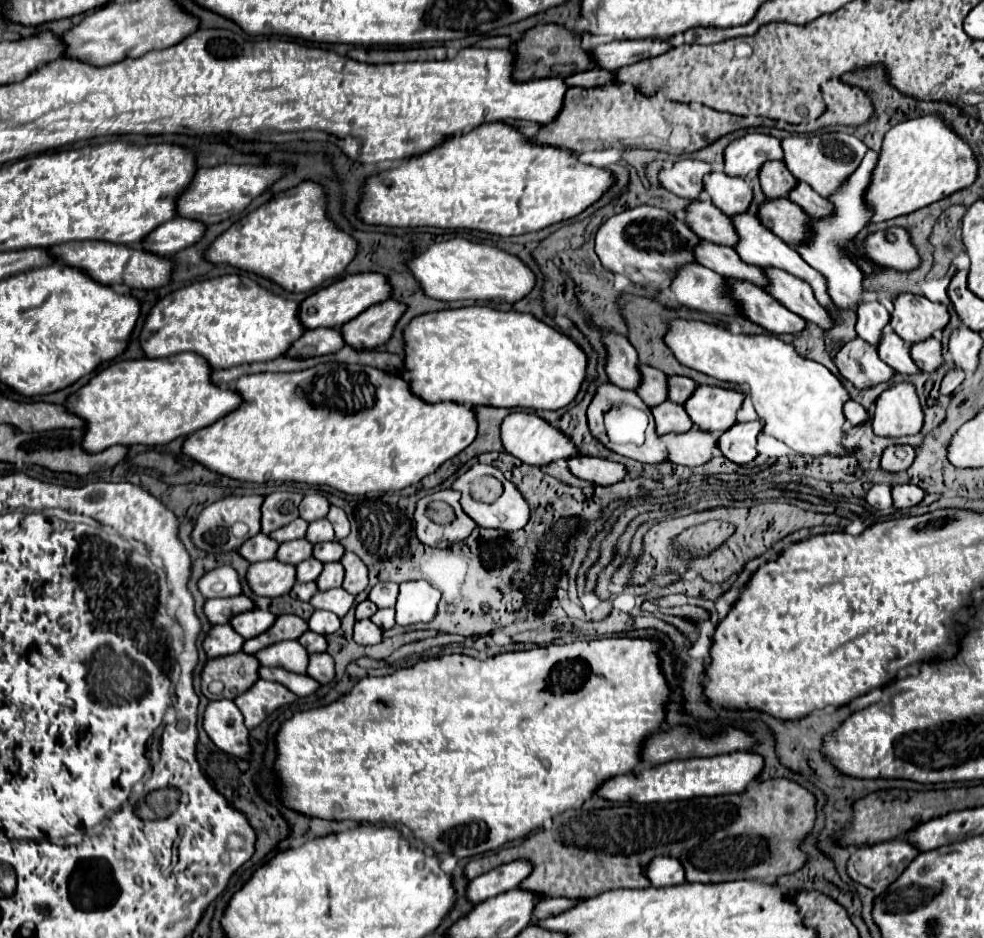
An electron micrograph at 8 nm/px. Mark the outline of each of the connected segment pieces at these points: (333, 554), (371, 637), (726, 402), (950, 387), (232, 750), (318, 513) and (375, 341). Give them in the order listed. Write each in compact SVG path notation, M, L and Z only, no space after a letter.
M326 541L326 543L316 543L314 545L314 557L320 559L322 563L330 563L330 561L340 561L340 557L344 555L344 547L340 545L340 541Z
M370 619L356 621L356 625L354 625L354 641L358 645L376 645L376 643L382 641L382 631Z
M700 385L694 395L684 403L684 407L692 417L692 423L702 431L724 433L724 429L730 429L738 423L736 413L742 409L744 399L746 395L734 389Z
M952 369L948 371L948 375L944 377L942 381L942 387L940 387L940 393L942 395L952 395L964 381L964 371L962 369Z
M212 701L204 711L204 729L218 749L240 759L248 759L252 755L248 743L250 731L244 725L244 715L236 709L234 701Z
M312 493L302 499L300 517L306 519L308 523L312 523L318 519L324 519L328 515L328 509L330 509L330 501L322 493Z
M388 299L384 303L366 309L340 329L348 345L358 349L376 349L392 337L394 327L402 315L404 315L404 305L400 305L400 301Z

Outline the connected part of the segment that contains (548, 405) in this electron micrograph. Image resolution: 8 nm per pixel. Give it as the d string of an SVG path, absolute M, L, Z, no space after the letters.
M470 305L470 307L462 307L462 309L444 309L444 311L436 311L436 313L424 313L416 319L412 319L406 329L404 329L404 341L406 341L406 369L410 373L410 387L412 391L422 397L428 403L438 403L438 401L458 401L464 405L492 405L492 407L520 407L520 409L562 409L566 405L570 405L576 395L580 393L580 387L586 379L586 365L588 365L588 357L584 353L584 349L580 345L576 345L576 341L572 341L568 335L560 333L558 329L546 325L544 321L536 319L532 313L518 313L518 311L498 311L486 305Z

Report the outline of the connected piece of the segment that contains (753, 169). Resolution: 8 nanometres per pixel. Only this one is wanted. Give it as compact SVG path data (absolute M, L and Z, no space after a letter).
M750 133L736 139L724 151L724 171L732 177L746 177L748 173L758 173L766 161L780 161L784 153L780 149L780 139L760 133Z

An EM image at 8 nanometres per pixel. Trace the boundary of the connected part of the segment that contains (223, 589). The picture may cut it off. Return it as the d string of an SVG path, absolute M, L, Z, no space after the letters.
M228 565L208 571L200 579L198 587L206 599L210 599L210 597L236 597L242 593L242 583L240 583L238 571Z

